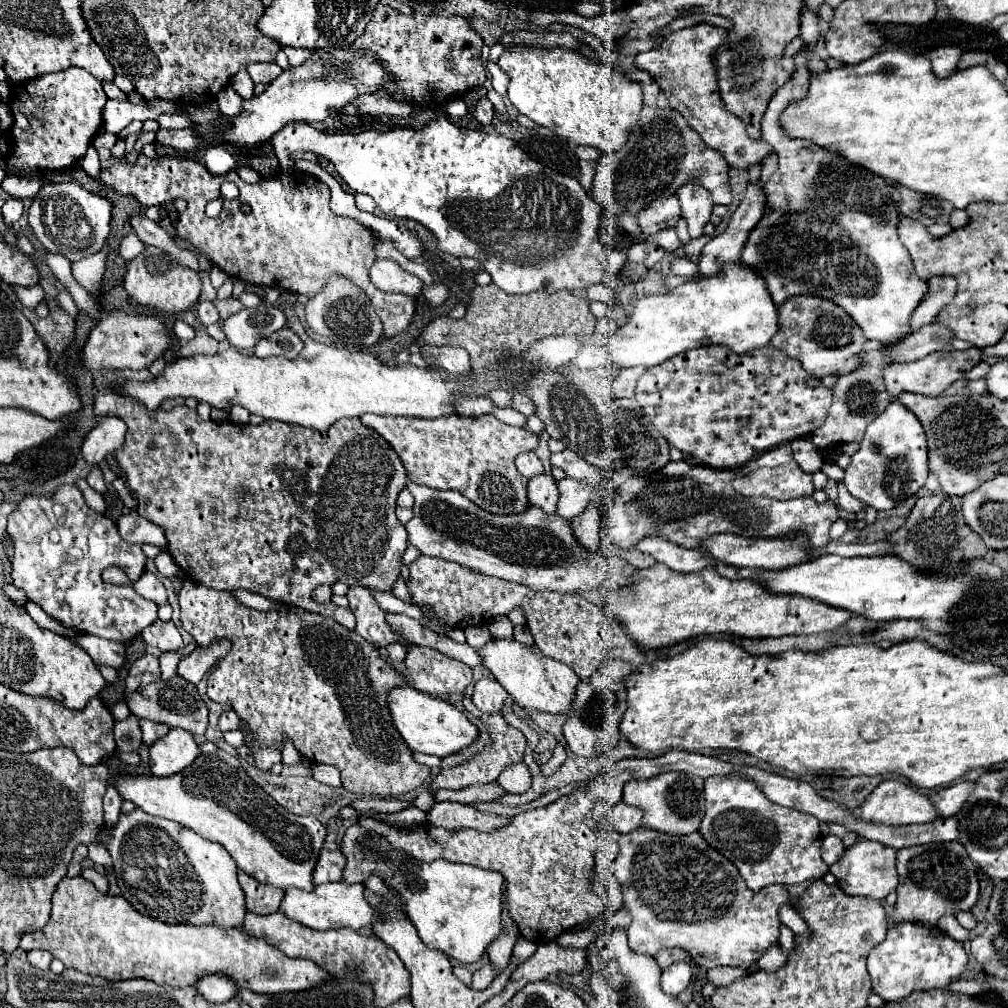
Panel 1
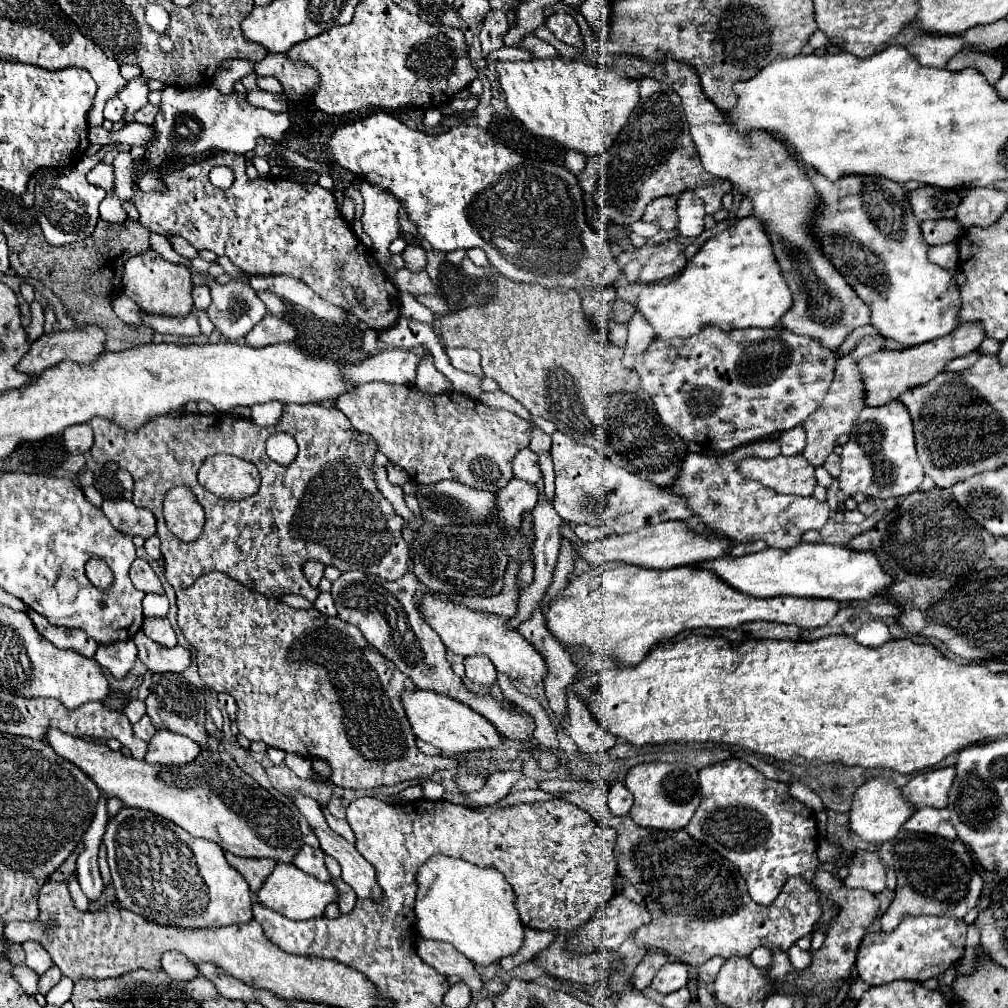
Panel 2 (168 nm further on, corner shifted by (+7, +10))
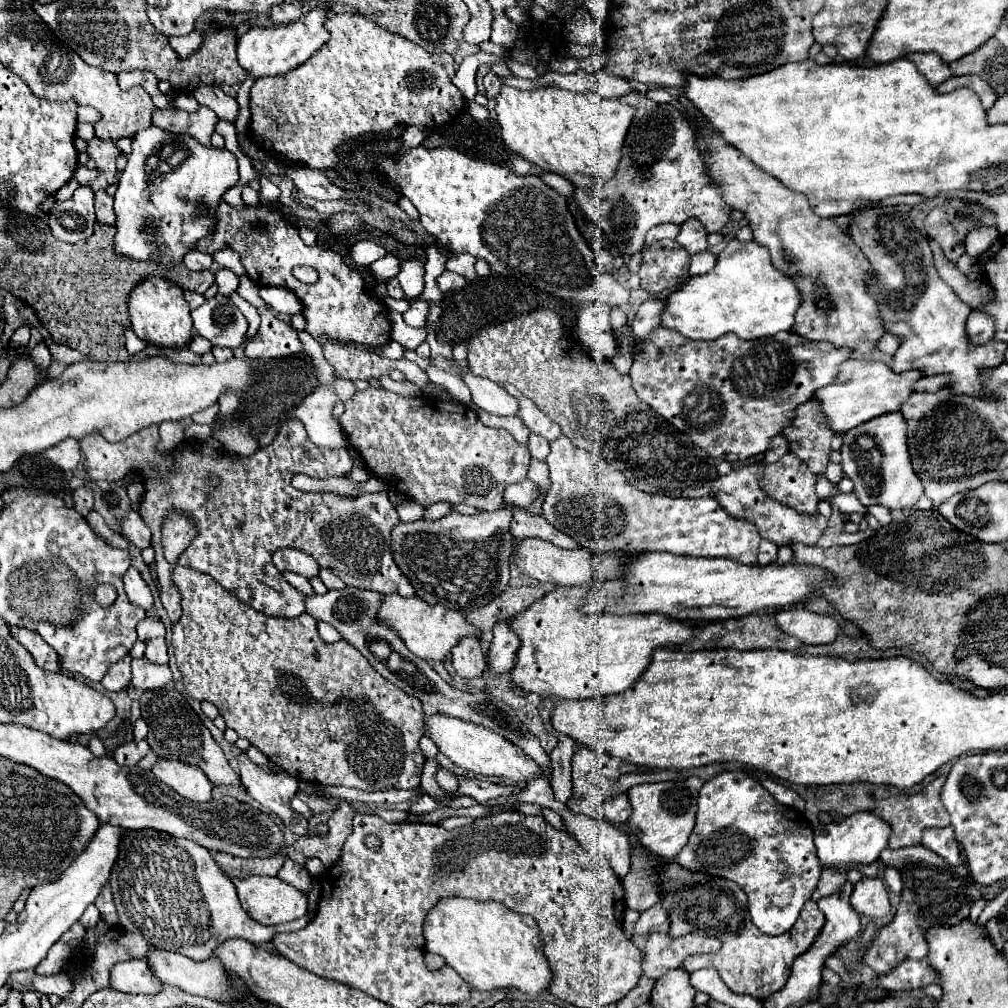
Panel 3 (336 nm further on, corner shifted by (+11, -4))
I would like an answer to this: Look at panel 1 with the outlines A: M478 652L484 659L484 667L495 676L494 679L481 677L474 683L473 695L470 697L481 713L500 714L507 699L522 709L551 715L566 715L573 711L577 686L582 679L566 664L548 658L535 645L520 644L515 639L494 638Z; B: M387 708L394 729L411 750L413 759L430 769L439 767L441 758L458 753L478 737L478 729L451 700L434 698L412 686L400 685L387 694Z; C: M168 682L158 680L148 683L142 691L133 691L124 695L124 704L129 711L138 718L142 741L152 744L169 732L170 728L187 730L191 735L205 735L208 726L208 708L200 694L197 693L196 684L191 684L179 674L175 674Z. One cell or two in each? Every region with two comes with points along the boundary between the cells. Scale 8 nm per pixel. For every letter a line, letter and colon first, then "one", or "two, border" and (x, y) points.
A: two, border (493, 679), (504, 689), (509, 698)
B: two, border (412, 753), (419, 751), (437, 755), (440, 758)
C: two, border (138, 719), (145, 718), (159, 721), (166, 723), (170, 727)

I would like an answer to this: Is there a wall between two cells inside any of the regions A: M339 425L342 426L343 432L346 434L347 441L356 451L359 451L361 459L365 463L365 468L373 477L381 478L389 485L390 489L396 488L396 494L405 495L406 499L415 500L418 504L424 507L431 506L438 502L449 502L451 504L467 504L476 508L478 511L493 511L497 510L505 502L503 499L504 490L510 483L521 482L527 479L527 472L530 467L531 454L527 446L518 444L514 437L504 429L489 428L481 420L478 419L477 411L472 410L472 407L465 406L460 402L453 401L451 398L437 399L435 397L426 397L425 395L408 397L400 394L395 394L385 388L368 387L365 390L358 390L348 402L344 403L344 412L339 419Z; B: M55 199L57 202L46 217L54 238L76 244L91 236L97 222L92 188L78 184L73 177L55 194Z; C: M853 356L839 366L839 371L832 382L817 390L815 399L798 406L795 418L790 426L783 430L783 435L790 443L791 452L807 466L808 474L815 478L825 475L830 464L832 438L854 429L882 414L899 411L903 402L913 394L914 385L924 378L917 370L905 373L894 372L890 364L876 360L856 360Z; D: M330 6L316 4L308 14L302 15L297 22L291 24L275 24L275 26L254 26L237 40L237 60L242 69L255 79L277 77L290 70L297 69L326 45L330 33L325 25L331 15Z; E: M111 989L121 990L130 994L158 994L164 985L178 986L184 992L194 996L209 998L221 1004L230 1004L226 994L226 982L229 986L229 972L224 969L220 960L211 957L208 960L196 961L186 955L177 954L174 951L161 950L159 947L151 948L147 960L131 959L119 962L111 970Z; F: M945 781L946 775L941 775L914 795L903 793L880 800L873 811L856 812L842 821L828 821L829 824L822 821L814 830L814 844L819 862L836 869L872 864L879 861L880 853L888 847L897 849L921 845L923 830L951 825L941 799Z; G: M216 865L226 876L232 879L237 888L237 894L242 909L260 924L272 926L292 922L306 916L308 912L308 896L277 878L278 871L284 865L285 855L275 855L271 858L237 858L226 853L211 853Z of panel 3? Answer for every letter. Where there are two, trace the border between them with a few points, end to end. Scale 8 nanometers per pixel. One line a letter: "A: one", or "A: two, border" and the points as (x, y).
A: one
B: two, border (81, 185), (70, 197), (57, 201)
C: two, border (815, 399), (821, 405), (826, 424), (839, 432)
D: one
E: two, border (147, 960), (146, 963), (150, 970), (165, 984)
F: two, border (872, 813), (879, 816), (890, 827), (889, 846)
G: two, border (276, 876), (250, 875), (240, 878), (234, 877), (232, 879)

